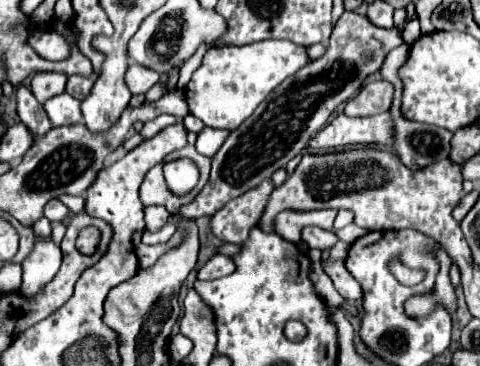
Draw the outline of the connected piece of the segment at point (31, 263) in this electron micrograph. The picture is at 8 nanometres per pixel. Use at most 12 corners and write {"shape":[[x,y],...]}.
{"shape":[[37,236],[23,260],[23,296],[37,294],[61,266],[59,244]]}

